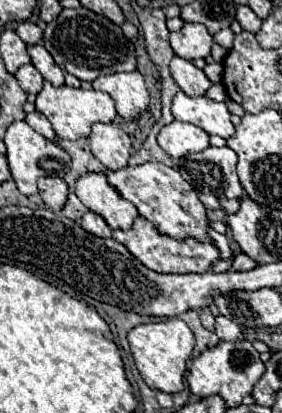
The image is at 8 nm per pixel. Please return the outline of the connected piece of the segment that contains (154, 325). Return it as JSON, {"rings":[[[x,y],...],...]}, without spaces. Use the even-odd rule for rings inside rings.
{"rings":[[[170,318],[164,322],[150,322],[150,324],[134,326],[128,332],[128,342],[130,342],[136,368],[142,380],[150,388],[162,390],[168,394],[180,392],[184,388],[182,378],[186,372],[186,360],[192,356],[192,348],[194,348],[194,334],[184,320]]]}

